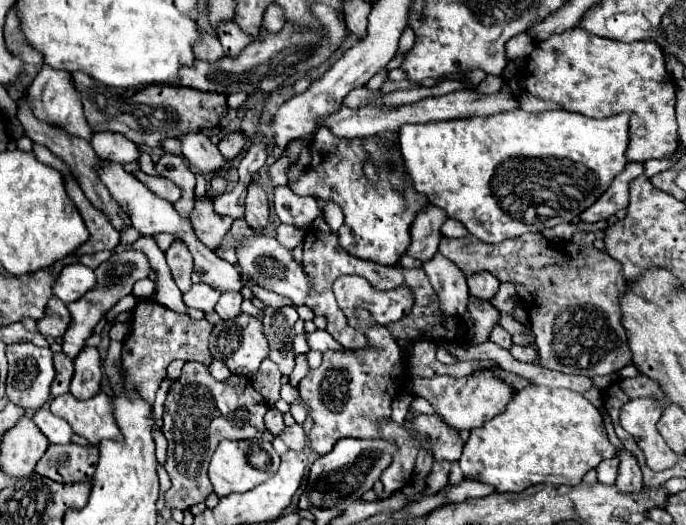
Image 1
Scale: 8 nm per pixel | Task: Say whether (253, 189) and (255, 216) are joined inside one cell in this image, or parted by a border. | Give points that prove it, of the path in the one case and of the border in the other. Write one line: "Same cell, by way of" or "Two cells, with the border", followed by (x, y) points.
Same cell, by way of (255, 203)

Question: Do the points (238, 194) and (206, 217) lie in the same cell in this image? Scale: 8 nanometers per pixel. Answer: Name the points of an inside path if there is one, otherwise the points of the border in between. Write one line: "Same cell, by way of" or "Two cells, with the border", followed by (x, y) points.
Two cells, with the border (211, 199), (212, 206), (216, 214), (219, 214), (223, 217), (231, 216), (234, 219)

